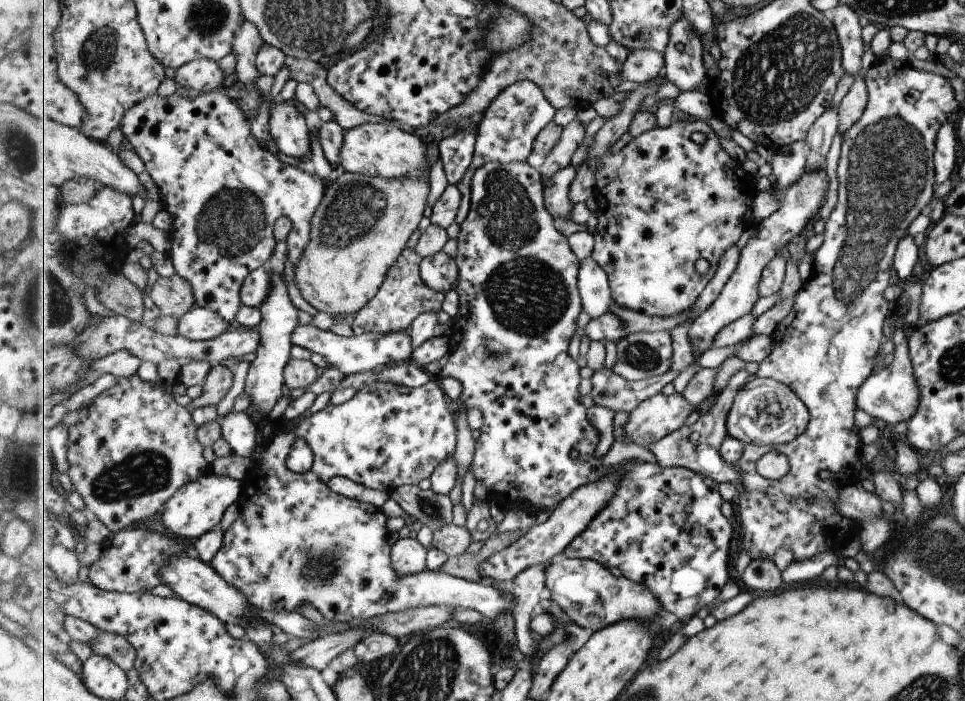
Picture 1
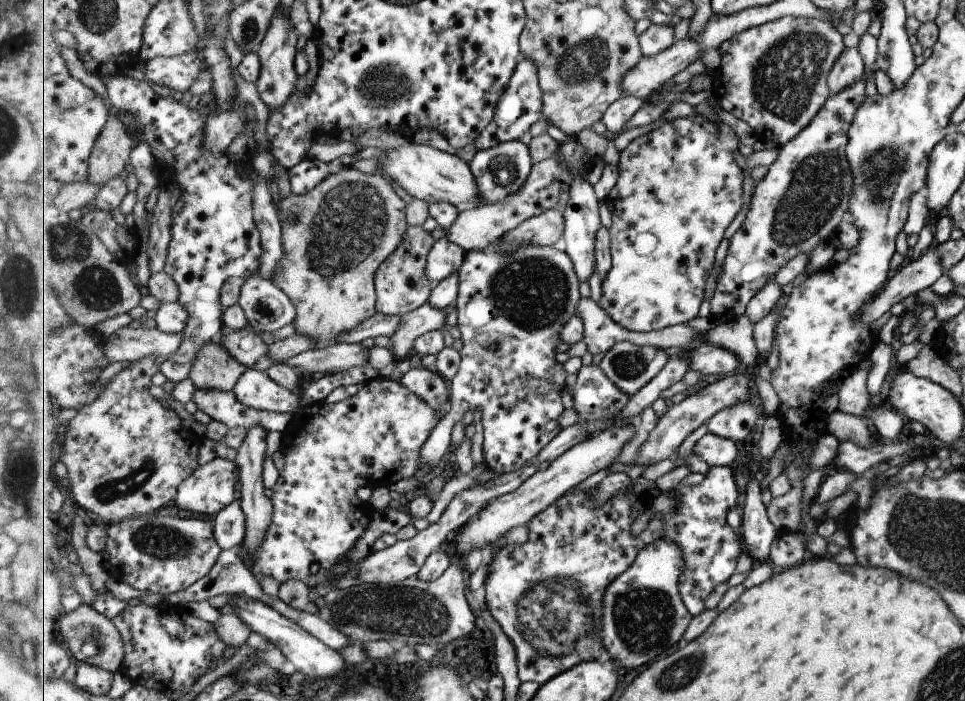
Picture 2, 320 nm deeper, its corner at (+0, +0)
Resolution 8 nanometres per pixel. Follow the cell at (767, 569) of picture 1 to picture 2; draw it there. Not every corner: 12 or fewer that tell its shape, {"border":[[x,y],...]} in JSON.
{"border":[[760,480],[747,484],[740,535],[755,560],[769,561],[778,530]]}

